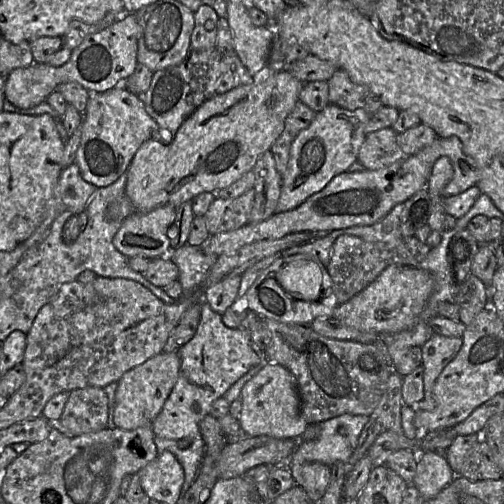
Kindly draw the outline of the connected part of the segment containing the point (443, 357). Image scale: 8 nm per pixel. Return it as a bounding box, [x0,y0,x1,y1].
[416,333,462,411]

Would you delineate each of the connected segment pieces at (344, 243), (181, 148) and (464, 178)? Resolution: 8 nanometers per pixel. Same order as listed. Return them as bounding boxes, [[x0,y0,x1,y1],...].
[[326,235,429,304],[125,70,303,212],[199,135,479,257]]

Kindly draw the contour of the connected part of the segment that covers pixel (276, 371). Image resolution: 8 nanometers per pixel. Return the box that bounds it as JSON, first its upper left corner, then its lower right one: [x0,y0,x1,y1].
[239,363,308,440]

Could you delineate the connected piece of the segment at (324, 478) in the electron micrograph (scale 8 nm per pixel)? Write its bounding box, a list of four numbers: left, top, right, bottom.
[287,462,331,503]

